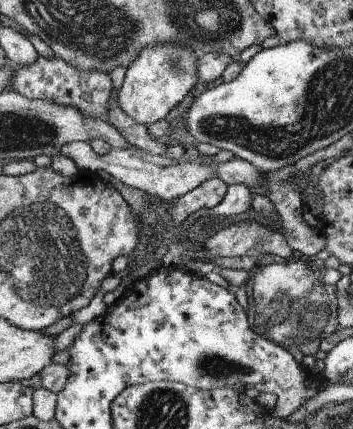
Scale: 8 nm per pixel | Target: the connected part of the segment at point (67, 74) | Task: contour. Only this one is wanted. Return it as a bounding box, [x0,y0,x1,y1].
[9,54,113,122]

